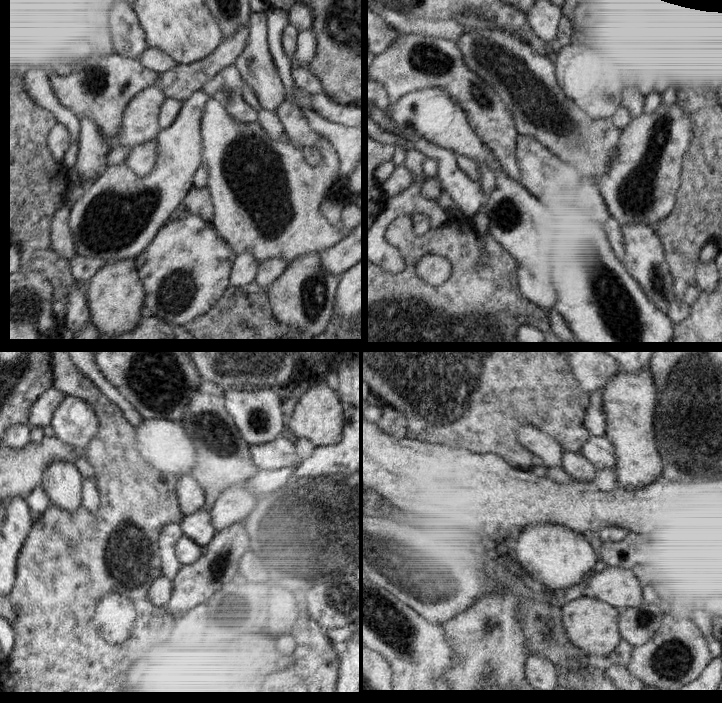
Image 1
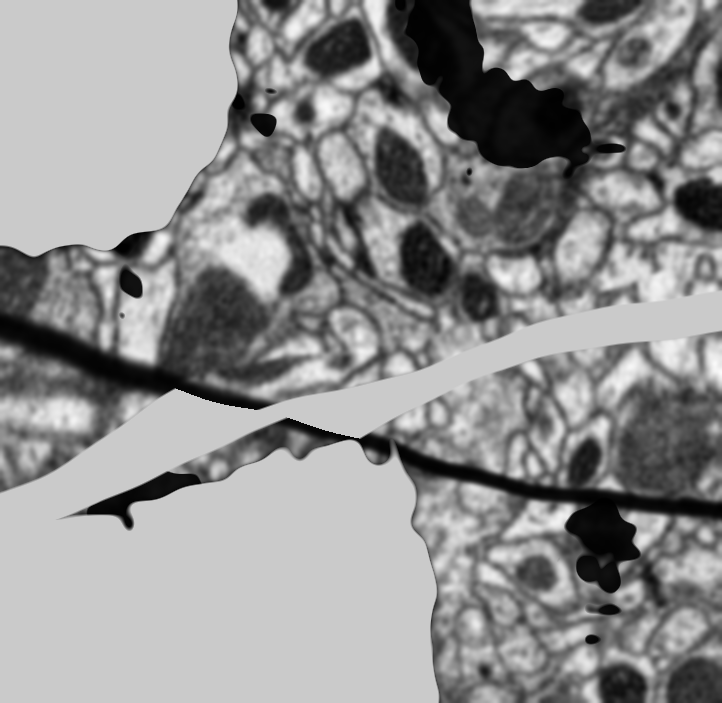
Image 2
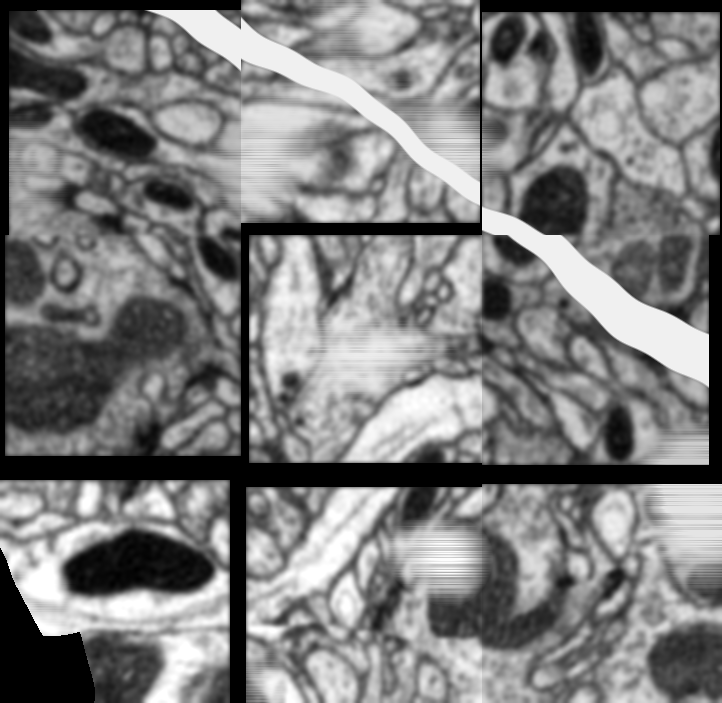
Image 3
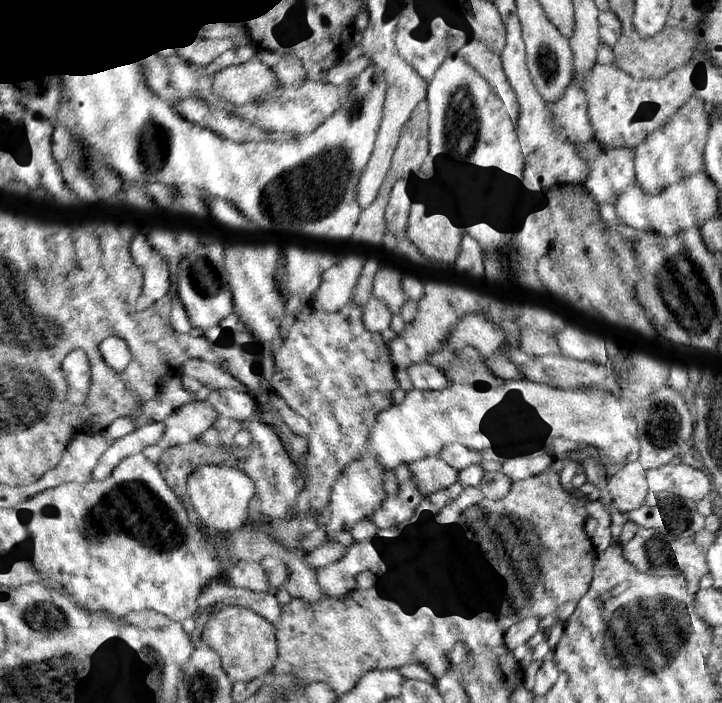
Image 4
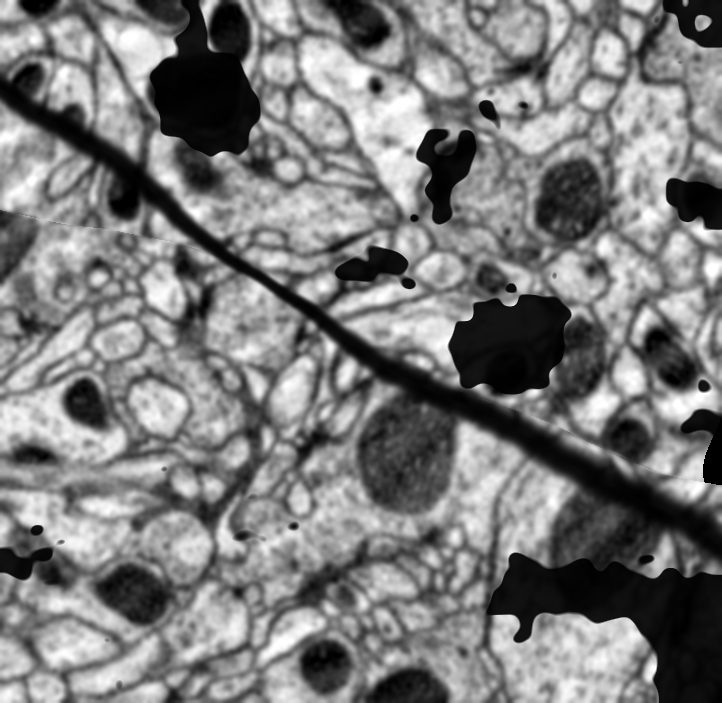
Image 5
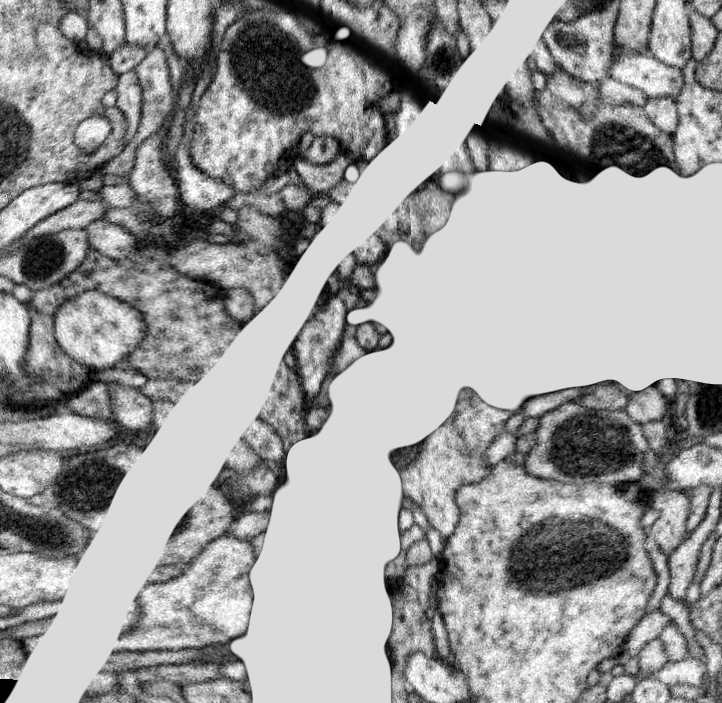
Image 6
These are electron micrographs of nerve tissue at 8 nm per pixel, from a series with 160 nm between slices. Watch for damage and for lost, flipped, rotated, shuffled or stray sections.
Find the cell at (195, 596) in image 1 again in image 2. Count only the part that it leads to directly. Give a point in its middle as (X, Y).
(587, 455)

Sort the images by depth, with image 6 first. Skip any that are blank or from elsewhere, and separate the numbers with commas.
6, 5, 4, 3, 2, 1

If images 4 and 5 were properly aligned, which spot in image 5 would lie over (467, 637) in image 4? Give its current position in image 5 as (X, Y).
(380, 531)

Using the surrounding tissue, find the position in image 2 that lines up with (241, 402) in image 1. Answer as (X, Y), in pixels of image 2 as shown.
(507, 270)

